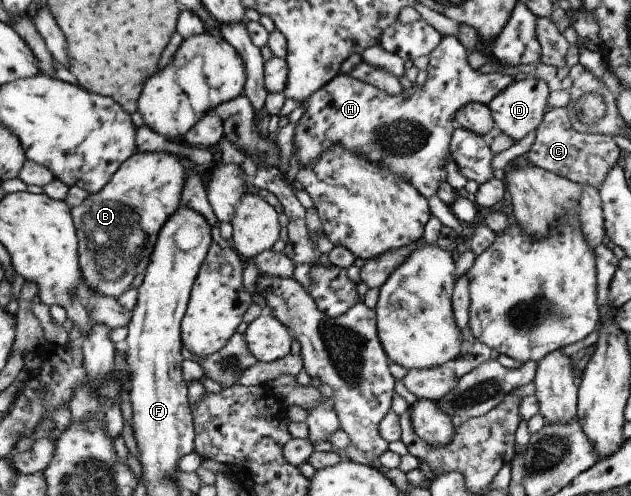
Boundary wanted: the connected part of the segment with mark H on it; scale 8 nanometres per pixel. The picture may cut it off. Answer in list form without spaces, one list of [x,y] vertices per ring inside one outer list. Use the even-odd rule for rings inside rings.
[[[442,36],[437,47],[429,53],[425,82],[410,97],[405,98],[401,94],[387,95],[384,91],[349,74],[338,73],[300,104],[303,114],[296,122],[296,134],[292,139],[294,153],[299,158],[299,167],[301,169],[303,166],[317,162],[331,146],[341,146],[407,180],[423,197],[429,199],[436,193],[440,184],[445,182],[444,165],[450,157],[448,145],[455,128],[456,111],[469,102],[487,106],[495,95],[511,83],[511,80],[510,76],[501,75],[498,72],[481,74],[472,70],[467,64],[465,49],[455,36]]]

